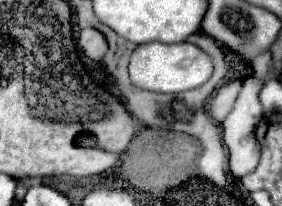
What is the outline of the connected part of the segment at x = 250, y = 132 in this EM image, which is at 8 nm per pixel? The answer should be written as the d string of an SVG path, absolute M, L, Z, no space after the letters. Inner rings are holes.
M247 77L243 81L243 89L237 97L237 103L229 117L223 121L223 141L229 147L229 167L235 179L251 173L259 163L259 141L255 139L255 127L261 121L259 119L259 91L265 81L255 81L253 77Z

